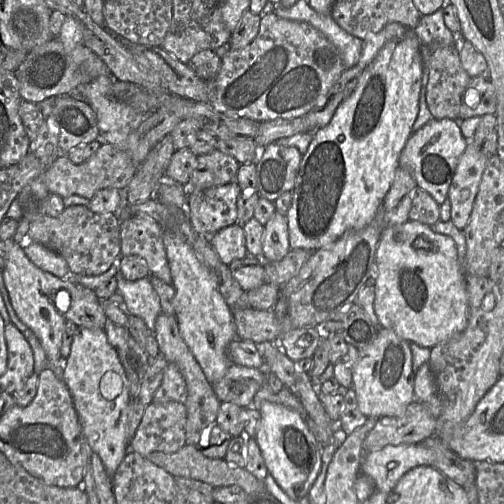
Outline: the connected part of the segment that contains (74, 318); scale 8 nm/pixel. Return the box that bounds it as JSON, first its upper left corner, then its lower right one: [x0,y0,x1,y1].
[61,282,107,329]

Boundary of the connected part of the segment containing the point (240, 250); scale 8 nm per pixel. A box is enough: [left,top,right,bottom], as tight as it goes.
[210,224,247,266]

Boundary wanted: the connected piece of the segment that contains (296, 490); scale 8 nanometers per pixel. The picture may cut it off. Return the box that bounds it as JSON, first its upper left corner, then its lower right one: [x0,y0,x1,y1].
[254,401,320,499]

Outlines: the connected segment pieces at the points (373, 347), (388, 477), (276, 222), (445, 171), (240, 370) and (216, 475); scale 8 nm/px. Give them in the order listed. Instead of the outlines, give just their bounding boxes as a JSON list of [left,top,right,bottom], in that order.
[[352,329,414,419],[360,442,435,491],[263,211,291,262],[399,119,468,205],[212,364,266,408],[145,444,266,495]]

